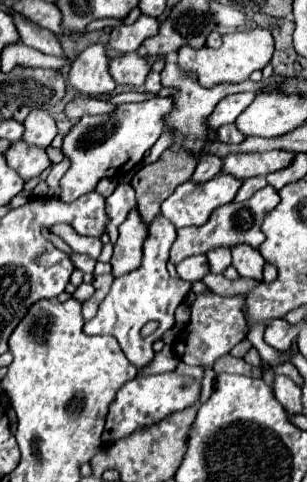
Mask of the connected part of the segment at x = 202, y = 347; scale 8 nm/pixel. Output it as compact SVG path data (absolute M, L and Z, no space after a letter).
M206 289L204 293L198 293L192 303L190 323L180 333L180 341L176 345L176 353L180 355L180 359L186 365L214 365L218 357L222 357L236 343L240 343L244 339L244 329L246 329L244 313L242 313L244 301L246 299L240 295L222 297L210 289Z

